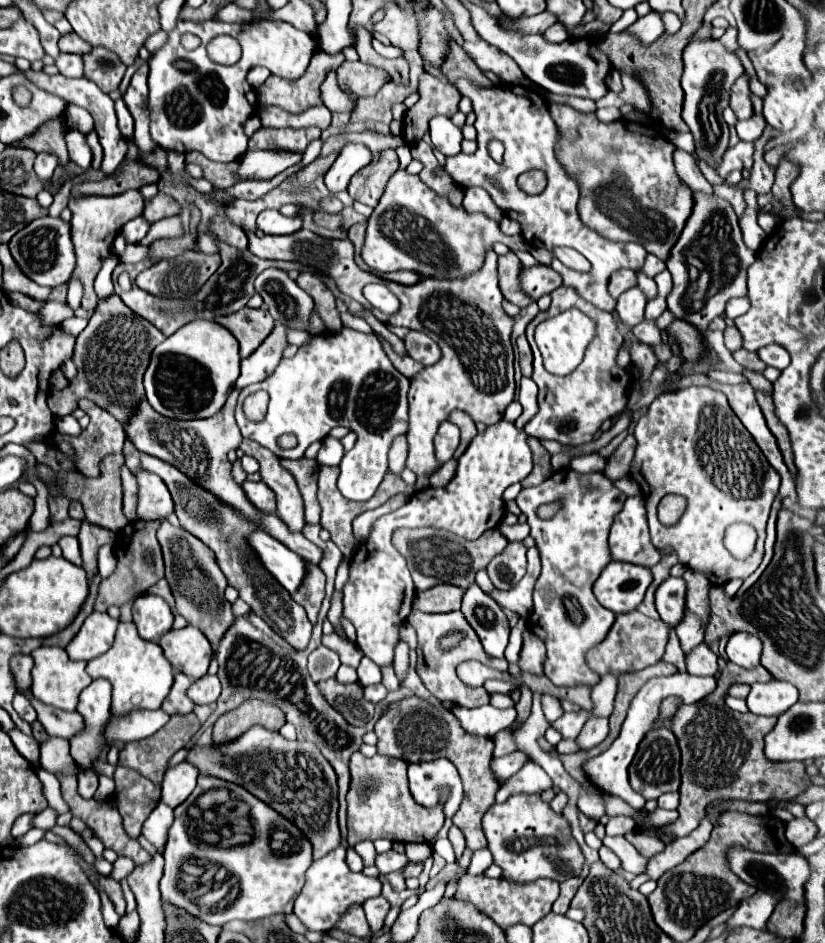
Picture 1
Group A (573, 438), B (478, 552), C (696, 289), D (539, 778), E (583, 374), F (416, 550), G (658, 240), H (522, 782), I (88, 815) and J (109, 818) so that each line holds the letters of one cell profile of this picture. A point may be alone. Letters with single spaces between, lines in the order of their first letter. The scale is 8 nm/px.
A E
B F
C
D H
G
I J

